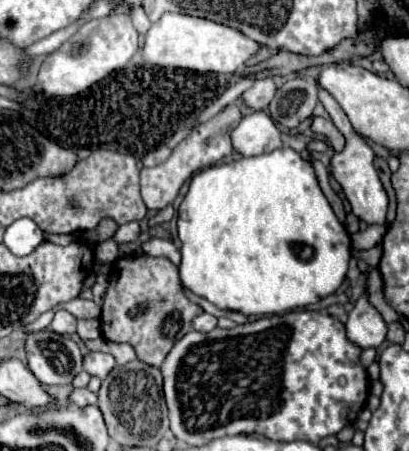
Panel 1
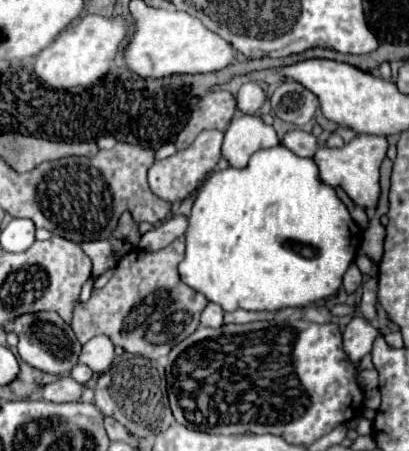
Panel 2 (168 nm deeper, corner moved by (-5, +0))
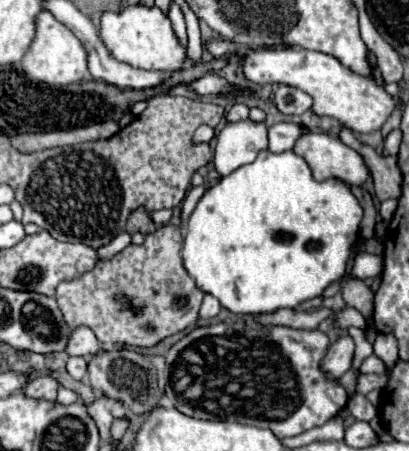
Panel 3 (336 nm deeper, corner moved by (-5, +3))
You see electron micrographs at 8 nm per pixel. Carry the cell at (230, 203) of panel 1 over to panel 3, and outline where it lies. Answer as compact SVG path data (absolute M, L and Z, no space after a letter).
M262 150L252 164L240 166L212 186L190 214L184 236L184 268L202 292L220 300L234 314L260 314L298 304L320 296L346 272L352 246L358 240L362 208L350 186L338 178L316 182L306 160L292 150L274 154Z

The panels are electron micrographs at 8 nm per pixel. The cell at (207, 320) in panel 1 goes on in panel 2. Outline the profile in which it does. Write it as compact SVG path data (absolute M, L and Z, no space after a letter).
M208 303L206 309L202 311L200 323L202 323L204 327L220 327L220 325L222 325L222 317L224 317L222 307L216 305L216 303Z

